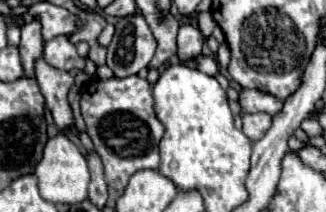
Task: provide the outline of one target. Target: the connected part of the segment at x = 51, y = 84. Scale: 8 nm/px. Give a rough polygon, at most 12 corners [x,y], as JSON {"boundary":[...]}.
{"boundary":[[34,62],[34,78],[60,130],[74,124],[70,72]]}

